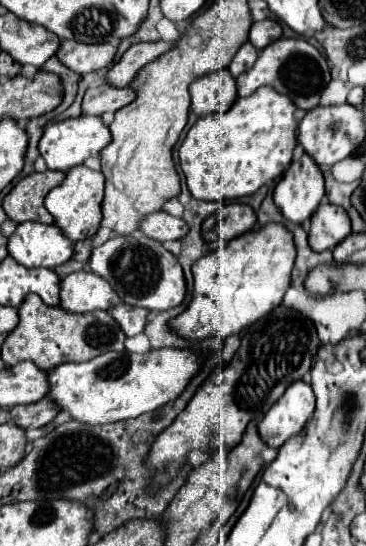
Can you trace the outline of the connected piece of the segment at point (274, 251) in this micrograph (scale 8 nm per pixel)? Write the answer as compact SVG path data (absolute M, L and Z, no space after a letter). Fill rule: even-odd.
M267 223L267 225L259 227L257 231L247 231L245 235L231 239L229 243L225 243L217 251L211 251L209 255L201 257L193 265L193 299L191 299L189 307L171 321L171 327L179 335L183 335L185 339L191 339L191 341L197 341L197 339L203 339L209 335L219 335L225 339L225 337L249 327L251 323L259 321L263 315L267 315L271 309L275 309L281 303L281 299L291 283L291 269L295 263L295 255L297 255L297 251L295 251L293 235L283 223Z

